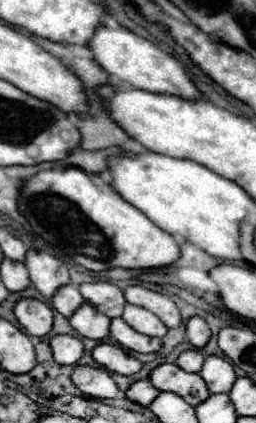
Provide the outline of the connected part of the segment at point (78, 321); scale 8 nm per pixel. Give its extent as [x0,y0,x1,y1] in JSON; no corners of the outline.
[69,303,109,339]

